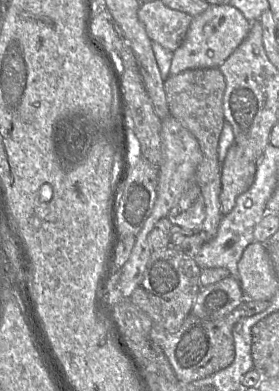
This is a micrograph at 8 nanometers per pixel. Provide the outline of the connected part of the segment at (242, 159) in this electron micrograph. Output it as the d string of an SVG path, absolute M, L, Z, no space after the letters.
M235 143L221 164L220 208L223 216L232 211L239 195L247 191L255 179L257 161L252 161Z

